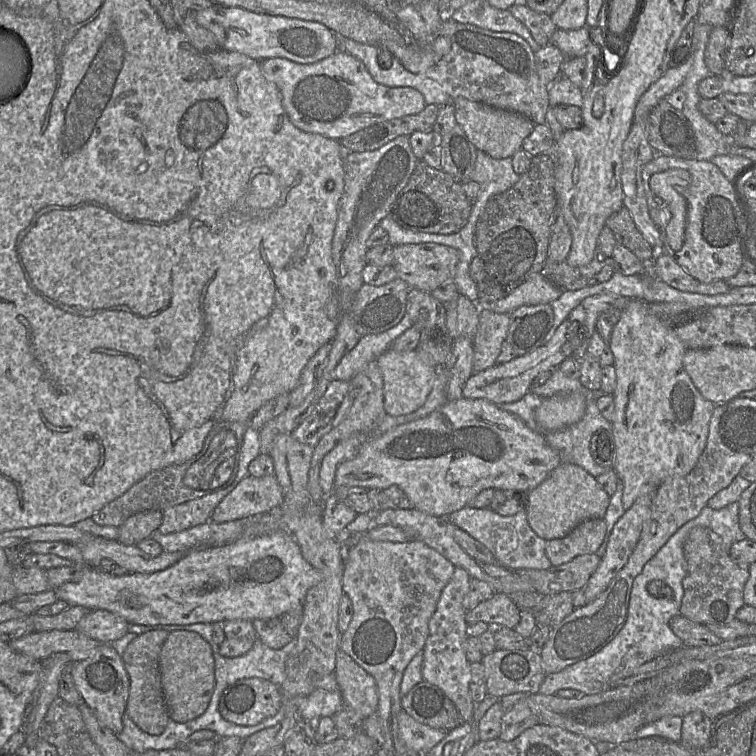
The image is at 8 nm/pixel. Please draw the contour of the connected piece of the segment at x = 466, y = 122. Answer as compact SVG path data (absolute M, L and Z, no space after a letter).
M464 97L451 99L455 107L455 118L474 146L495 159L512 157L522 148L524 139L531 134L535 123L514 111L499 109Z

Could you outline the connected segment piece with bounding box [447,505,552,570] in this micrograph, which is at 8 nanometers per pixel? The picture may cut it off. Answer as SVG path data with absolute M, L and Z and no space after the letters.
M467 505L452 512L448 521L467 532L491 551L499 564L509 570L545 570L552 566L545 553L546 541L540 538L527 521L526 510L519 510L513 516L502 516L490 508L474 508Z

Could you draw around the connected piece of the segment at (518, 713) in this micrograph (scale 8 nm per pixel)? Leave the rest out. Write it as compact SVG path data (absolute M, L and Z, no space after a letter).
M514 693L499 699L503 716L499 739L511 741L528 728L541 724L534 711L529 706L527 693Z

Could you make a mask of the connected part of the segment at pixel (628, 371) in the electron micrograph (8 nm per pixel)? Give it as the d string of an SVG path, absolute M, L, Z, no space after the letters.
M631 299L626 307L621 311L619 321L613 327L609 347L614 356L614 368L616 372L616 387L613 391L613 399L615 405L615 414L612 420L612 435L615 444L615 458L612 469L617 474L619 480L623 484L622 505L625 510L628 510L636 499L645 493L653 493L656 489L669 477L687 475L698 462L698 459L705 449L709 422L714 410L714 403L705 399L699 390L695 387L690 376L685 371L683 366L683 356L687 348L679 337L666 325L664 325L656 316L652 315L648 310L649 303L640 299Z

